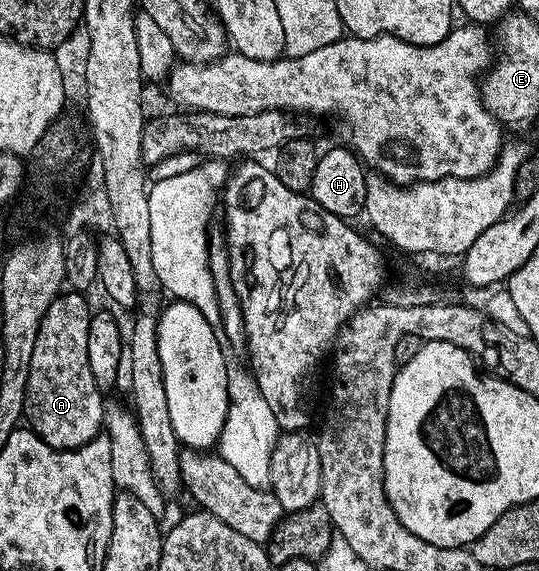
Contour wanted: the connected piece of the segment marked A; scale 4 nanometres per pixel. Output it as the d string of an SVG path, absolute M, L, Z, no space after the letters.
M69 289L49 306L39 325L39 337L35 337L35 353L31 353L27 373L24 418L44 443L60 451L90 443L102 434L105 421L103 388L91 373L91 361L87 361L91 307L85 304L85 298L84 294Z

